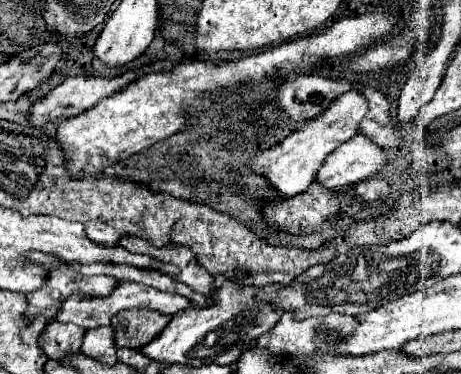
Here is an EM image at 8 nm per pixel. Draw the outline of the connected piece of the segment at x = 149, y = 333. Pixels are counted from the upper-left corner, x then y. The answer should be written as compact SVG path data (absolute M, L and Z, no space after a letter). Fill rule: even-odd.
M124 309L112 319L114 345L140 349L148 339L154 339L164 329L168 319L170 315L150 309ZM130 331L134 331L134 335Z

